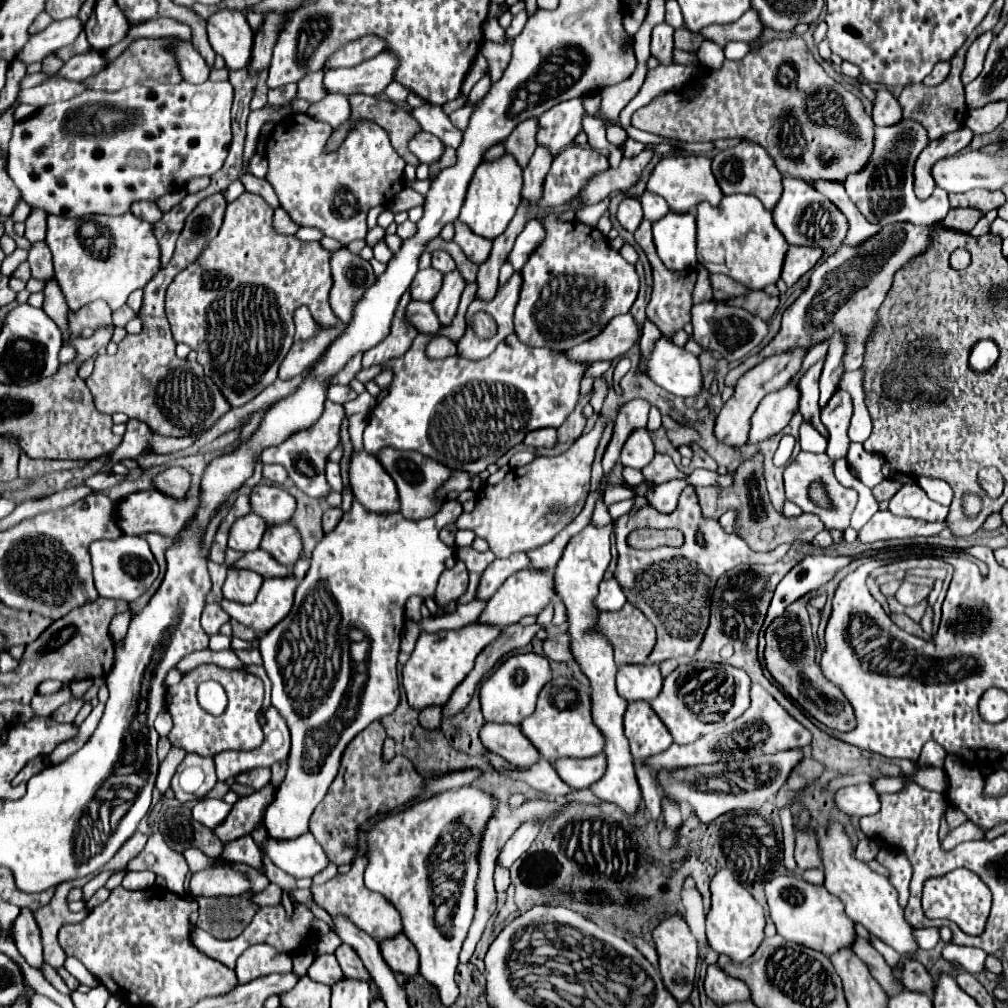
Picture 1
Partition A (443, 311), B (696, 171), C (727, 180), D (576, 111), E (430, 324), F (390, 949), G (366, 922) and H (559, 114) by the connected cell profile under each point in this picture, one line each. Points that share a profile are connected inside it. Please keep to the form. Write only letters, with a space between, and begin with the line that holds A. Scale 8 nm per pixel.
A
B
C
D H
E
F
G

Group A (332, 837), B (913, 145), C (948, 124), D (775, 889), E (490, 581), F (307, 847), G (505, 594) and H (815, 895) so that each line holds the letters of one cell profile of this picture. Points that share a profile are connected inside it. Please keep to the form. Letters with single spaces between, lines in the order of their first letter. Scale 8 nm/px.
A
B
C
D H
E
F
G

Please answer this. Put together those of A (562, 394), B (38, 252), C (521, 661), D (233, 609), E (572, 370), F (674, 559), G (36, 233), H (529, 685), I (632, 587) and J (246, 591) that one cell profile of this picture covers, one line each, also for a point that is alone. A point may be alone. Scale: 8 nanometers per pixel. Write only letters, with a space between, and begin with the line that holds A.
A E
B
C H
D
F I
G
J

